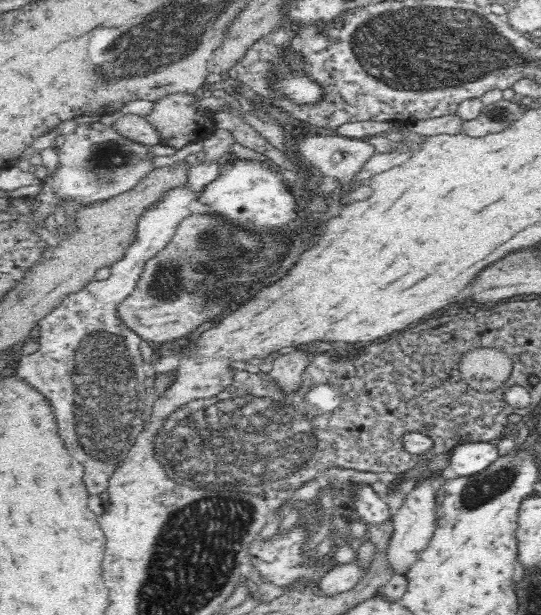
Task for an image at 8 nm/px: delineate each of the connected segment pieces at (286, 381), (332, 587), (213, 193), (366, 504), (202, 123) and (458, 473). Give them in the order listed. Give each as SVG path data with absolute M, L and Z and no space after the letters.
M298 348L284 349L280 354L276 354L272 358L272 370L269 376L277 381L280 387L287 394L295 393L300 386L300 380L311 358L308 358L310 352L306 350L298 350Z
M355 563L336 565L317 582L315 590L322 596L336 596L356 586L362 578L363 570Z
M232 157L232 168L221 170L220 177L207 184L204 196L197 200L205 206L204 212L220 213L232 223L240 222L248 228L268 228L268 225L280 224L293 217L293 196L289 184L275 169L267 168L264 162L240 160Z
M351 482L349 487L355 506L353 510L367 523L381 523L393 516L393 513L389 510L387 500L380 498L372 485Z
M172 93L162 97L154 103L153 109L148 114L148 121L160 133L162 142L172 148L182 148L190 142L207 139L214 131L215 124L213 112L206 109L200 102L196 102L196 93Z
M464 440L451 450L449 474L455 478L466 478L484 472L499 454L495 442L467 442Z

